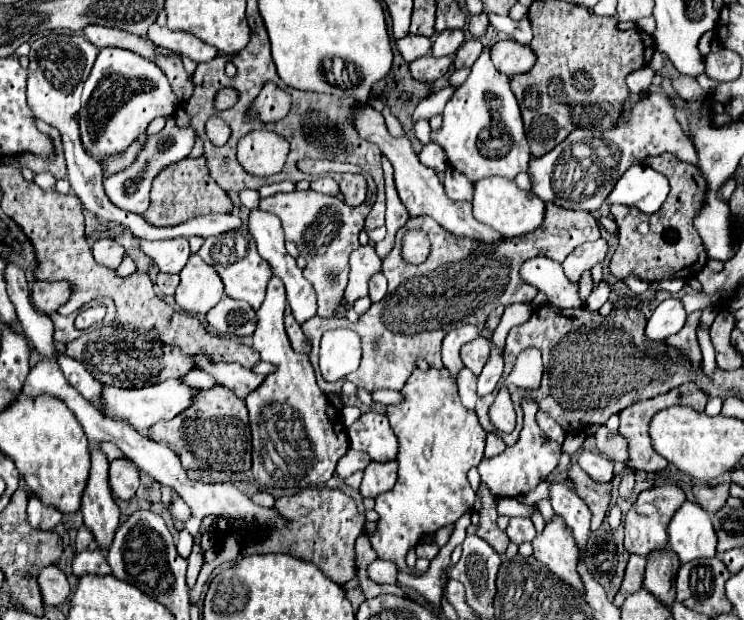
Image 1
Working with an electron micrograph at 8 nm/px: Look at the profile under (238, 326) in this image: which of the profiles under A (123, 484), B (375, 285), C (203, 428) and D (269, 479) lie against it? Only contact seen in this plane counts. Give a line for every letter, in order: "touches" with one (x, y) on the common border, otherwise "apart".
A: apart
B: apart
C: apart
D: touches (255, 322)

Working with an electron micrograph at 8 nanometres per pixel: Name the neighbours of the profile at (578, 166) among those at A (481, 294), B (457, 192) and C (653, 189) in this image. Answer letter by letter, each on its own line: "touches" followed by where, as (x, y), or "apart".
A: touches (569, 209)
B: apart
C: touches (621, 176)

